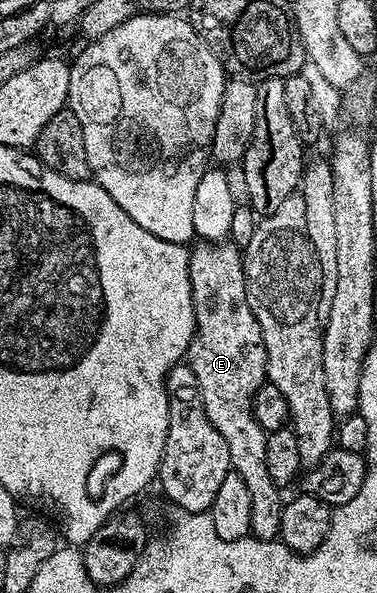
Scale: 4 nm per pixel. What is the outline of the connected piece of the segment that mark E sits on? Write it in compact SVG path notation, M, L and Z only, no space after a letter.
M202 241L199 242L198 248L190 251L190 280L192 281L192 301L194 302L194 339L190 342L190 350L188 352L188 366L190 371L196 377L198 388L200 389L200 397L204 405L204 413L208 413L208 421L212 421L212 425L216 429L216 433L220 433L220 437L224 437L224 441L228 445L228 457L230 458L230 466L236 472L240 473L240 478L244 480L244 485L248 489L248 494L252 497L252 521L250 522L250 535L255 539L273 539L279 538L282 529L282 509L284 506L283 492L272 481L272 477L268 474L266 437L268 432L260 425L260 421L256 421L254 416L254 394L256 394L262 384L267 382L266 377L266 350L264 349L264 341L260 333L260 325L256 321L256 317L252 313L252 309L248 305L248 297L246 296L246 274L242 268L242 251L230 241Z

